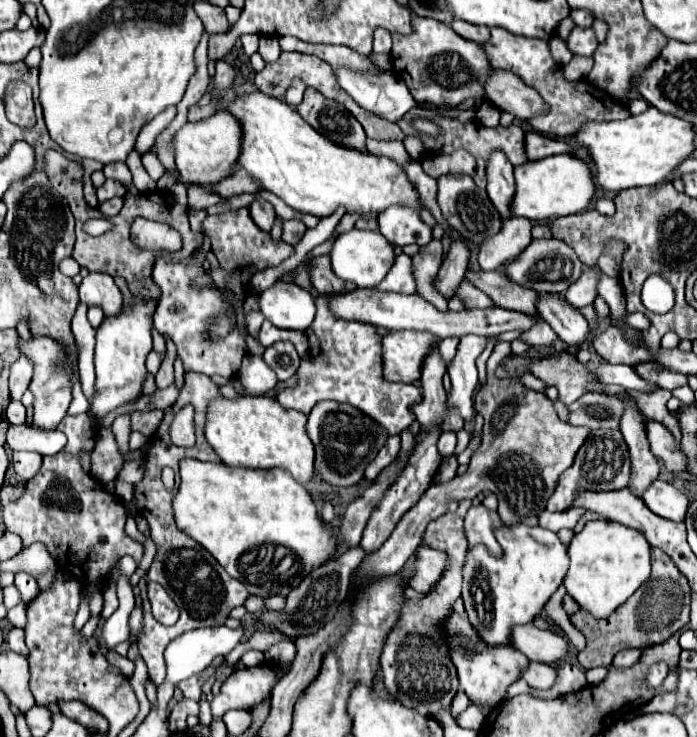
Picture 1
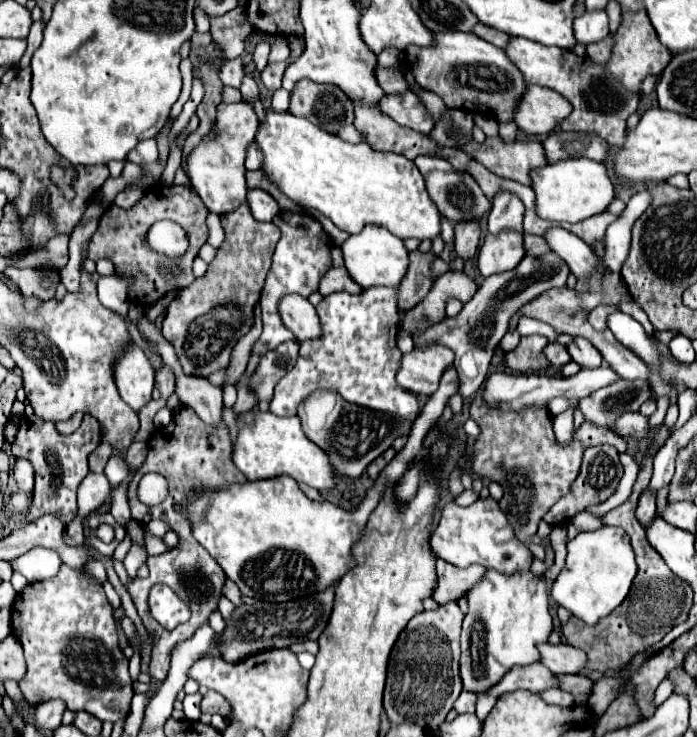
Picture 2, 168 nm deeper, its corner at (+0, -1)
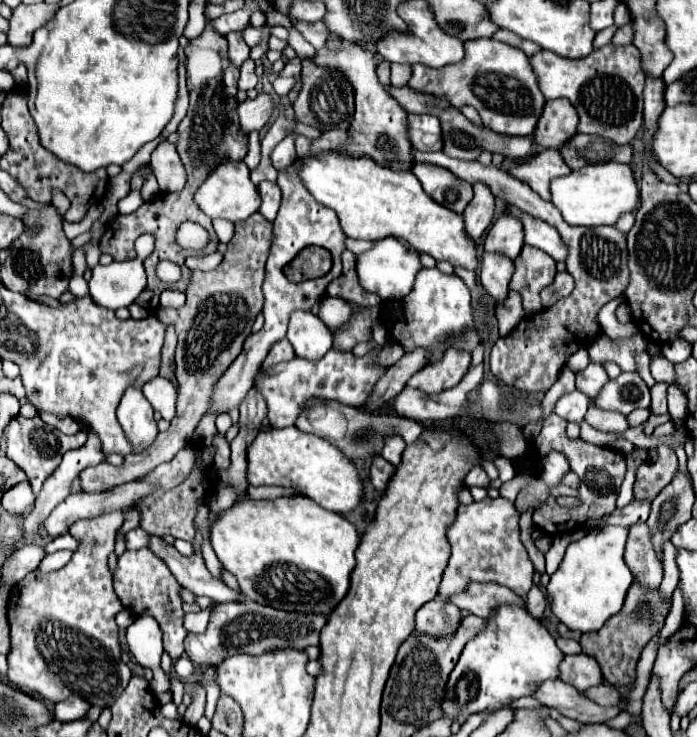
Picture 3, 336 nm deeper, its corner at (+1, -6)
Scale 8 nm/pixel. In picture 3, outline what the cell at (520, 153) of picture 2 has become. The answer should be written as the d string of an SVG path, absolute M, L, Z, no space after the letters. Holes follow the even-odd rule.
M544 150L522 164L514 164L510 174L526 182L542 200L550 200L550 182L558 176L566 176L572 170L566 166L560 152Z

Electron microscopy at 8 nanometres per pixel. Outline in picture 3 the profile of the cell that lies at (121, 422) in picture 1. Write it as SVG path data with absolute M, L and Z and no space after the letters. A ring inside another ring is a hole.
M112 512L106 516L78 520L70 526L72 538L78 540L78 548L72 560L54 572L42 574L40 570L30 572L14 586L8 602L8 622L10 622L10 654L8 654L8 680L20 690L42 694L48 702L66 700L70 694L86 698L94 706L110 708L114 700L124 692L130 682L130 668L120 660L118 626L114 622L116 614L124 608L120 598L114 594L112 572L108 568L108 554L114 550L114 538L122 526L122 512Z

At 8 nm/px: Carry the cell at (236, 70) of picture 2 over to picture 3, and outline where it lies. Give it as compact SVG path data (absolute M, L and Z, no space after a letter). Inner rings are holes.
M248 58L248 60L242 64L242 68L240 68L240 80L238 80L238 88L240 88L240 90L252 90L252 88L256 86L258 76L254 74L254 68L256 68L256 64L254 64L252 58Z

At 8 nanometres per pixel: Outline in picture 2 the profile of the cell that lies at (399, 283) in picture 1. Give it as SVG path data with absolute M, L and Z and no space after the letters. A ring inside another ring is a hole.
M367 287L359 295L331 293L317 305L321 319L321 337L303 341L295 367L277 383L271 401L275 415L297 415L297 407L317 389L337 391L349 403L383 411L405 421L419 415L417 397L399 387L395 379L401 363L401 351L395 343L399 307L399 287Z

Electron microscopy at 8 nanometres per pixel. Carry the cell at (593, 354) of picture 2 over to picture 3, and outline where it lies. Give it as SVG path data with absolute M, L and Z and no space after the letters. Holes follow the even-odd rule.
M590 362L584 372L576 374L576 388L578 388L580 392L584 392L590 400L594 400L594 398L598 396L598 392L602 390L602 386L604 386L608 380L610 380L610 378L608 378L606 370L604 370L600 364Z

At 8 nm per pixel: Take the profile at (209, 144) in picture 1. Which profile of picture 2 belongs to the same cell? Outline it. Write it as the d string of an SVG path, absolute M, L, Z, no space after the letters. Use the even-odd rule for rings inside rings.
M239 101L233 105L219 103L215 127L211 129L211 133L207 133L201 139L197 147L193 147L193 151L185 159L187 177L191 179L193 189L203 199L205 207L211 213L217 213L217 215L229 213L241 203L245 203L245 195L247 195L245 171L247 169L243 167L243 161L247 155L247 147L253 143L255 127L259 127L259 119L251 105L247 105L245 101Z

